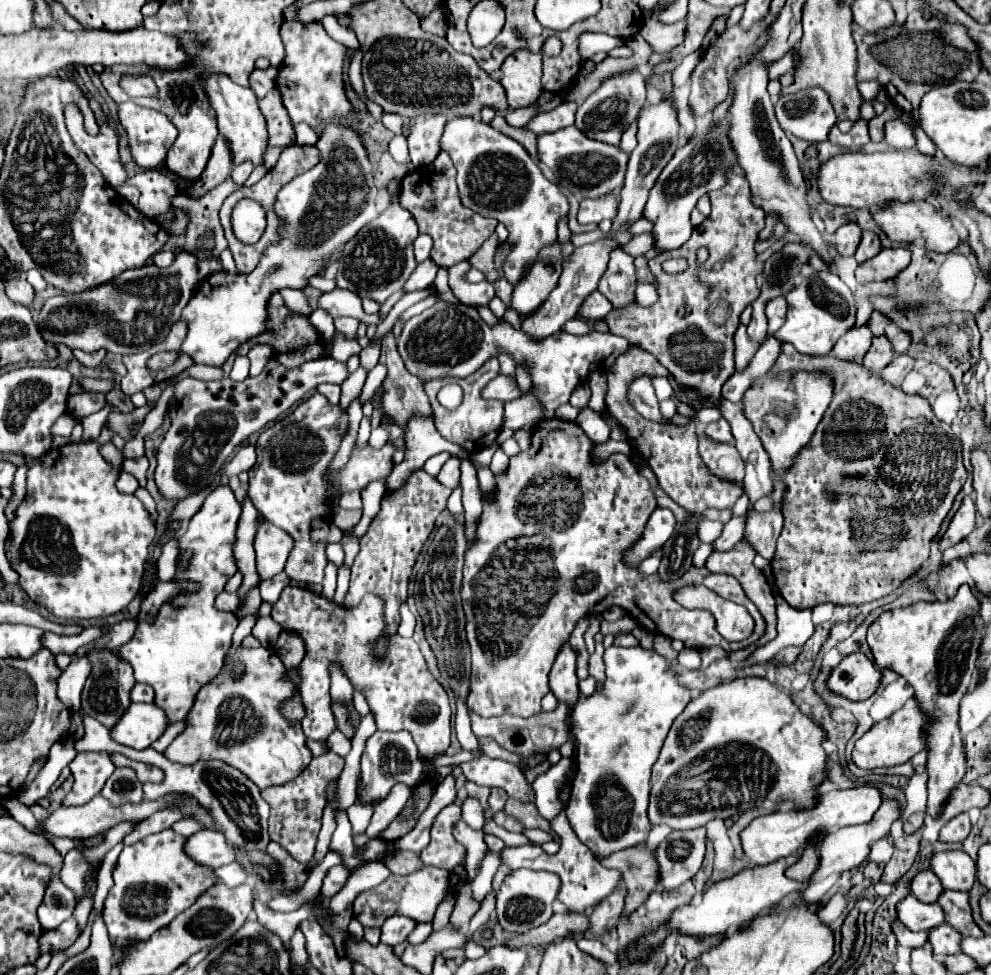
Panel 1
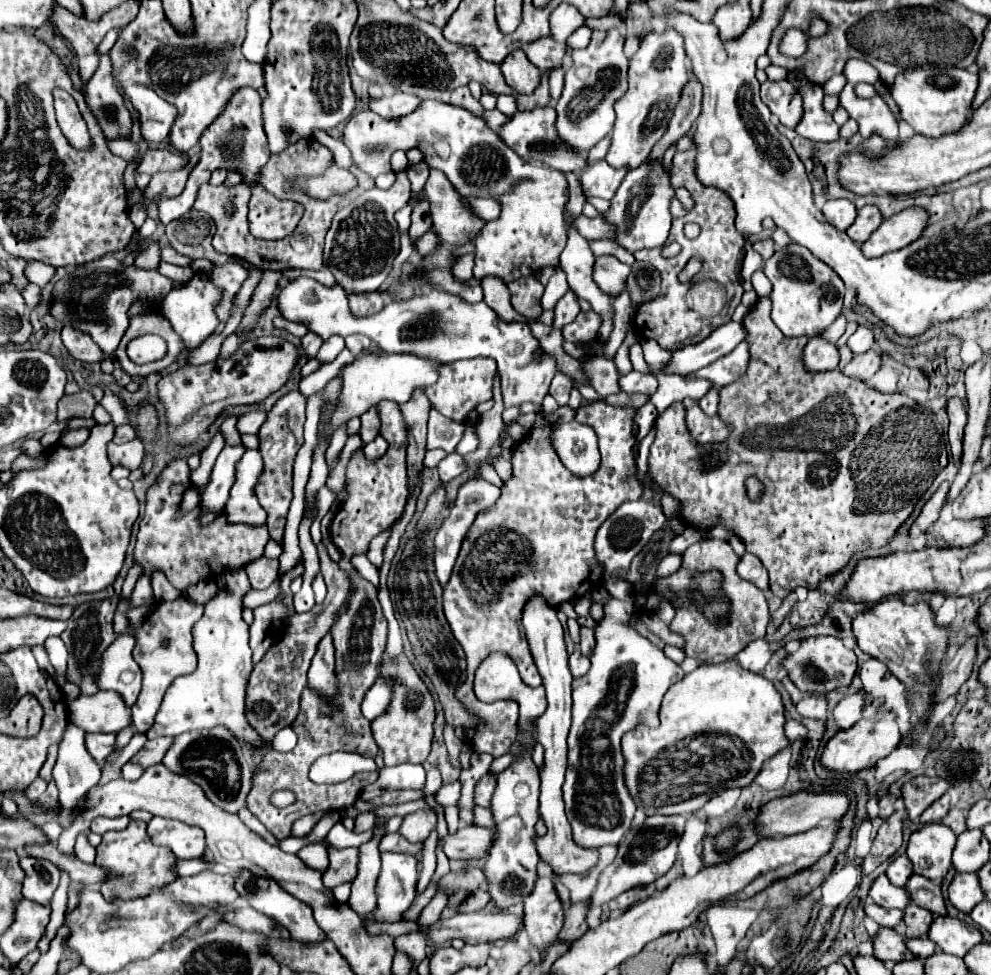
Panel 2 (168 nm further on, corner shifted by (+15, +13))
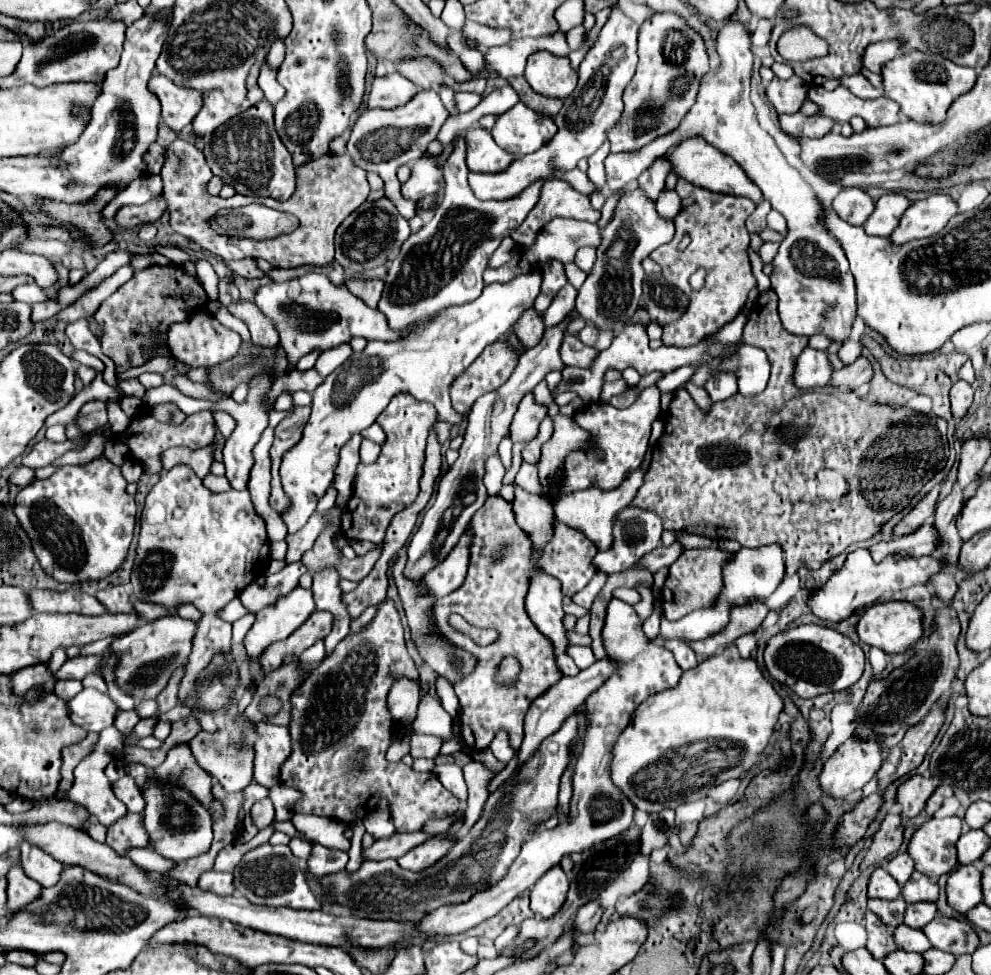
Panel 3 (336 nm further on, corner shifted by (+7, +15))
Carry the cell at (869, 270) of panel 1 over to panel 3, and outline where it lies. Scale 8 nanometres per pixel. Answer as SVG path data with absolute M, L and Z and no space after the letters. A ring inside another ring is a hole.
M931 194L925 200L911 202L911 206L901 216L897 228L891 232L889 240L893 244L907 244L937 234L951 216L957 214L957 204L947 194Z

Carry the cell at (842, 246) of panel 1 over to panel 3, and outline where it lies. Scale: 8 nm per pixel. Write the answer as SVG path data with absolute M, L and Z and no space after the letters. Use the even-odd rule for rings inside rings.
M845 188L837 194L837 198L833 200L833 210L837 212L837 216L853 226L861 226L869 214L873 212L873 200L869 198L869 194L861 188Z

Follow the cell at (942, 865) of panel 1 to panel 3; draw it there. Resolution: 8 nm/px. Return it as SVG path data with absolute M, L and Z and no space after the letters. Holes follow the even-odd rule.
M931 818L911 838L907 854L915 860L915 870L925 876L943 876L957 866L955 844L961 836L961 818Z

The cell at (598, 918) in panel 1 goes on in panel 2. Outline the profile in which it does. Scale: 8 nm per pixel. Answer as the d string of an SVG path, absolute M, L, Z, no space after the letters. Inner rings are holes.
M581 902L581 904L573 904L569 910L565 910L565 922L563 922L563 928L557 938L559 942L571 944L587 932L587 924L585 924L587 908L589 908L589 902Z

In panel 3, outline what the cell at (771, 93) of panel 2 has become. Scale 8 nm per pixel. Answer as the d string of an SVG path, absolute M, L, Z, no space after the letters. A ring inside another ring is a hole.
M793 76L789 80L773 78L769 84L769 102L779 114L797 114L807 98L807 84Z

